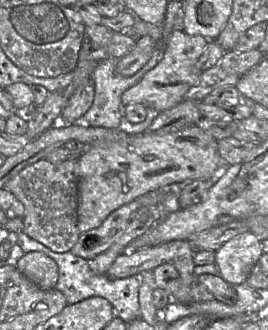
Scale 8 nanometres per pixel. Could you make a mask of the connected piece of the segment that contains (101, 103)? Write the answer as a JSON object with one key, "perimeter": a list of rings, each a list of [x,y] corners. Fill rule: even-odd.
{"perimeter":[[[135,17],[135,26],[137,28],[137,34],[132,37],[137,41],[141,36],[148,35],[157,42],[157,48],[155,49],[148,62],[144,65],[144,67],[130,77],[124,77],[117,73],[116,65],[118,58],[109,57],[108,59],[99,61],[91,77],[95,87],[93,103],[89,110],[83,115],[81,119],[82,123],[93,127],[121,129],[129,135],[134,135],[145,132],[149,128],[153,120],[159,115],[160,112],[158,112],[157,110],[153,108],[147,108],[147,117],[140,123],[131,123],[124,117],[125,107],[123,106],[121,101],[122,94],[130,87],[137,84],[149,70],[154,68],[161,60],[164,52],[162,25],[152,24]]]}

